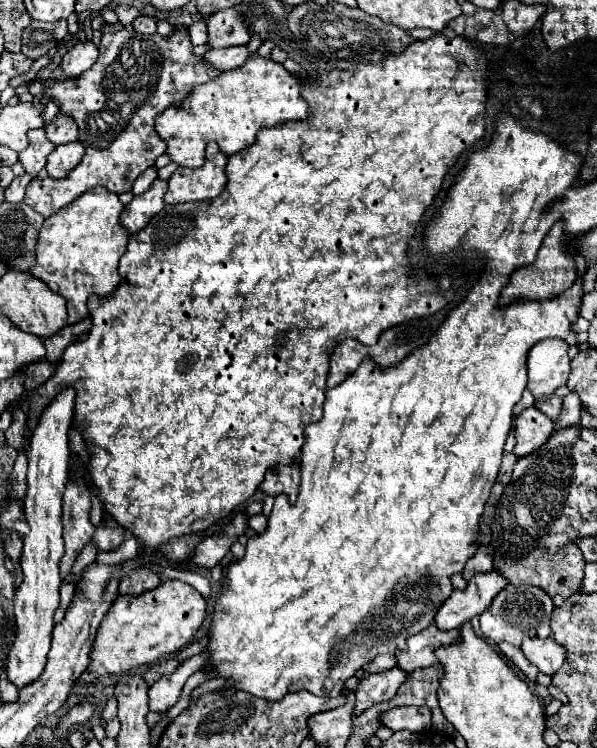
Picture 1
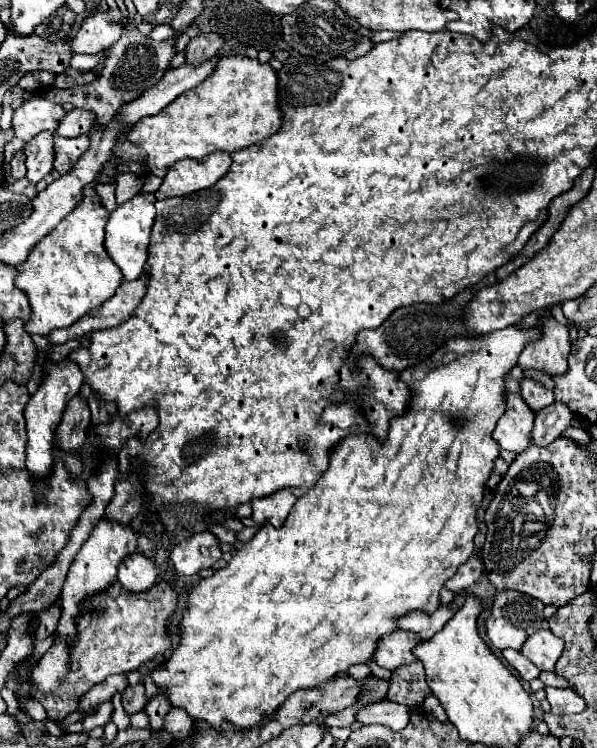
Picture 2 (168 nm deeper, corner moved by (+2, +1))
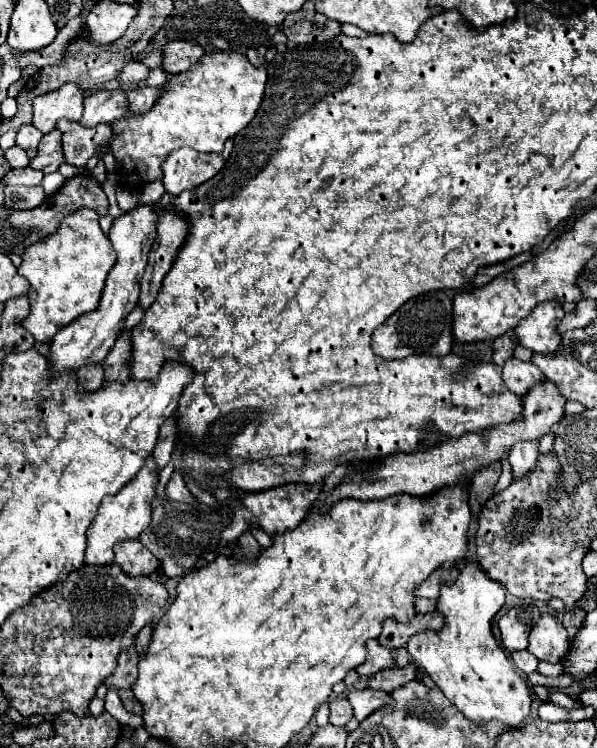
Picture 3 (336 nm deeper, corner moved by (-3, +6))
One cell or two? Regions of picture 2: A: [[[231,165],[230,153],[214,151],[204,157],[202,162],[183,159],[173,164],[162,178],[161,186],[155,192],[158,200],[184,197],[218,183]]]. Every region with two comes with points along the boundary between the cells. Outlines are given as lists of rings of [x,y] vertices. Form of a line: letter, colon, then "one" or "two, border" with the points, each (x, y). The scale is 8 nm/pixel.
A: one

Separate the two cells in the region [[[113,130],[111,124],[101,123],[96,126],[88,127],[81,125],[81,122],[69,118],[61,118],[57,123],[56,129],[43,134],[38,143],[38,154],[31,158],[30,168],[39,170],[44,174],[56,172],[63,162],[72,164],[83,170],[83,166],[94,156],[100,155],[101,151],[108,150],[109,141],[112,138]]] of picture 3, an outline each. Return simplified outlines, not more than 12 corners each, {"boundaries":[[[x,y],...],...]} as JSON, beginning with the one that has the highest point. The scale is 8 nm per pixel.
{"boundaries":[[[61,118],[65,162],[83,166],[108,150],[111,124]],[[60,130],[43,134],[33,170],[50,174],[65,162]]]}

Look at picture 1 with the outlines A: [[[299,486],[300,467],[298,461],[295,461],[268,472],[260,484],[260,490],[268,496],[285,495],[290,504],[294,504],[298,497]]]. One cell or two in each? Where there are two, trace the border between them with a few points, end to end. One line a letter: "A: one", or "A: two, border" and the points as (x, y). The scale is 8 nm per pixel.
A: one

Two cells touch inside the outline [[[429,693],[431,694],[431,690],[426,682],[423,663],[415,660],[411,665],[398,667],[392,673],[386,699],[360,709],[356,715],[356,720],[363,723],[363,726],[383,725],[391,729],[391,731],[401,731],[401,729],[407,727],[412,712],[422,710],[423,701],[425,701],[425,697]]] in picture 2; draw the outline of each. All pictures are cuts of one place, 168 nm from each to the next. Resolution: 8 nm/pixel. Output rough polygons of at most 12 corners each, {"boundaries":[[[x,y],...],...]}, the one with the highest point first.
{"boundaries":[[[423,663],[398,667],[386,699],[420,711],[431,690]],[[388,699],[360,709],[356,720],[391,731],[407,727],[414,709]]]}

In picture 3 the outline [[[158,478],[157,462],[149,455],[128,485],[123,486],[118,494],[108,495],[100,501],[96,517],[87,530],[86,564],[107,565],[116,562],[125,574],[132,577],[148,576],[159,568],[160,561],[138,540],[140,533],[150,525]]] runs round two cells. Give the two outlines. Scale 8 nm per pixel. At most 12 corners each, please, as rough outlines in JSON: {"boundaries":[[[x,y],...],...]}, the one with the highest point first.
{"boundaries":[[[147,456],[118,494],[100,501],[85,563],[114,562],[117,542],[150,525],[157,462]],[[138,539],[117,542],[114,562],[148,576],[160,561]]]}

